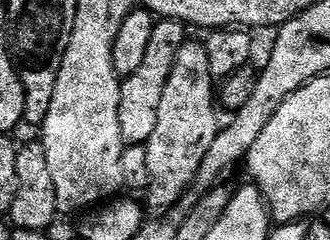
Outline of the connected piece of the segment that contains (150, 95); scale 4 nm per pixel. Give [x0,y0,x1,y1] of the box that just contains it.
[120,18,188,145]

